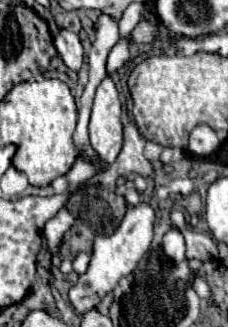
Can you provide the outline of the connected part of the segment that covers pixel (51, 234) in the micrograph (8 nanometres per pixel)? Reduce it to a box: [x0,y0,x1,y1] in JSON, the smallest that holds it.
[43,207,75,253]

